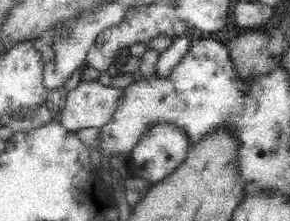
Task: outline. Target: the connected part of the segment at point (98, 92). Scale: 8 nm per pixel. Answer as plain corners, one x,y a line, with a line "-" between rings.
82,81
74,90
67,92
59,121
72,132
86,127
104,127
112,121
122,96
116,88

